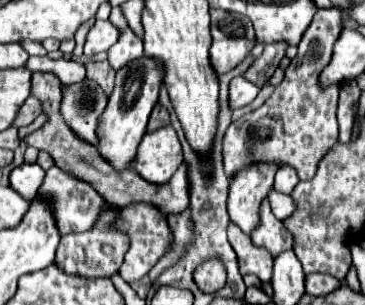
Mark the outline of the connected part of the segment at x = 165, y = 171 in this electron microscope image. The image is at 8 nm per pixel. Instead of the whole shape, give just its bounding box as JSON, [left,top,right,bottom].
[134,125,184,185]

